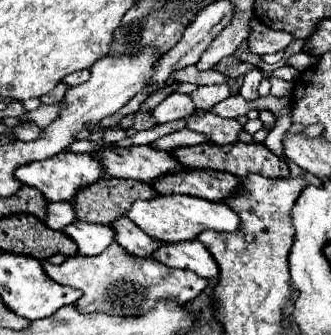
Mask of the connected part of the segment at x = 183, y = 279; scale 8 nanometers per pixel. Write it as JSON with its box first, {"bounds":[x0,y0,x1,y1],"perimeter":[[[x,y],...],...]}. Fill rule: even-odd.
{"bounds":[42,242,208,316],"perimeter":[[[116,242],[110,244],[98,256],[68,256],[60,266],[50,264],[48,260],[42,260],[42,268],[44,268],[44,272],[48,272],[48,276],[54,282],[82,290],[82,296],[74,302],[74,306],[78,308],[78,312],[86,312],[86,314],[106,312],[106,314],[114,314],[114,316],[142,316],[158,300],[186,304],[208,286],[206,278],[200,278],[198,274],[194,274],[190,270],[174,270],[154,258],[138,258],[134,254],[128,254]],[[118,282],[126,282],[140,292],[138,294],[120,294],[116,290]]]}

